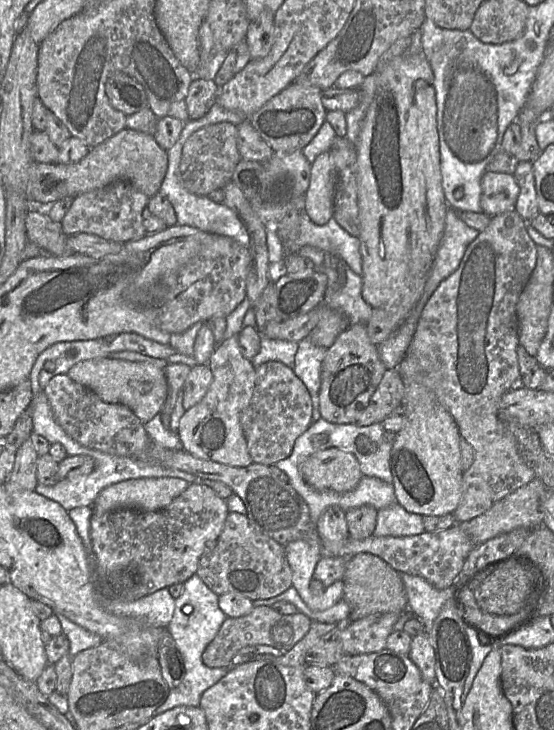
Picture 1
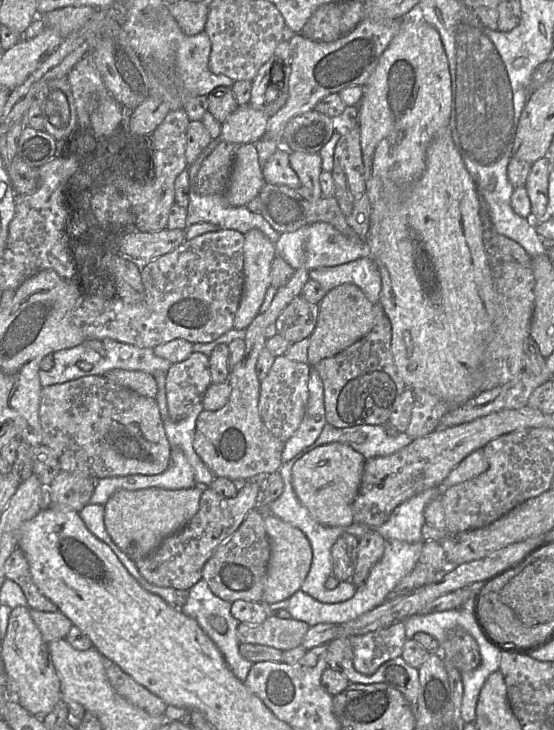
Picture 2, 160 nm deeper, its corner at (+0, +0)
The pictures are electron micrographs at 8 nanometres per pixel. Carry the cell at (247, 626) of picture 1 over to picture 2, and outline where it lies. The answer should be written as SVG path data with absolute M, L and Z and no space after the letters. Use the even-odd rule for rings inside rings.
M280 609L259 625L240 623L237 637L240 644L265 645L284 652L299 646L309 628L306 622L293 619L290 612Z

